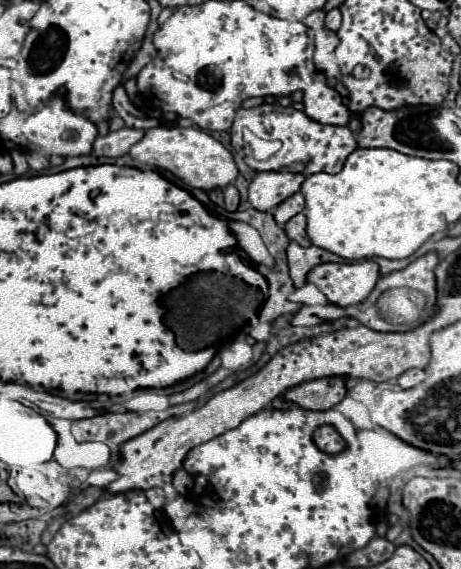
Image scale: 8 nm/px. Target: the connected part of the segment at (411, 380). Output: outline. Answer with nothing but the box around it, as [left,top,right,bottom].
[398,368,426,390]

